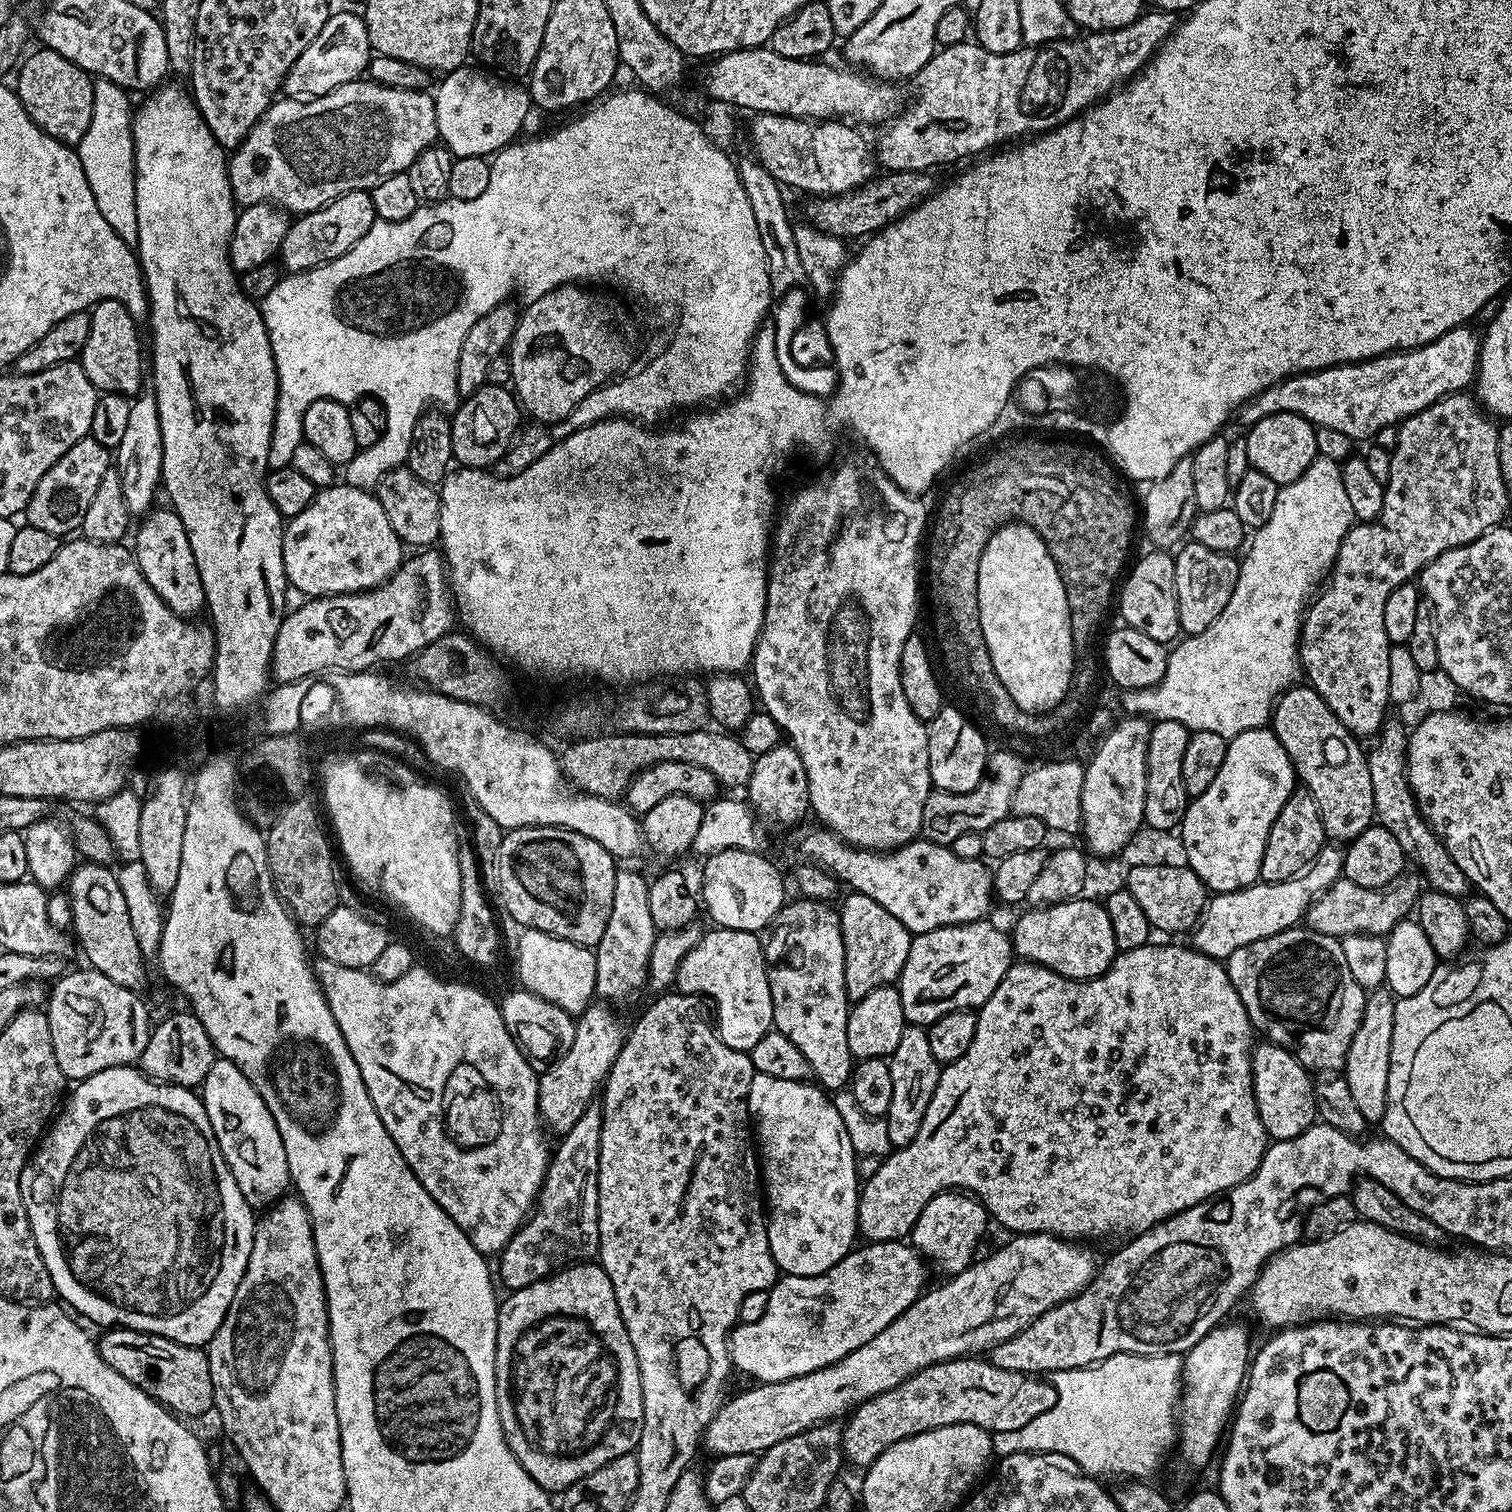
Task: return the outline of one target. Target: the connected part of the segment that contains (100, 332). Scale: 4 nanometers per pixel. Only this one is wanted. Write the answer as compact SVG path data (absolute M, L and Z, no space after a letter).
M101 300L90 312L90 336L86 338L86 346L80 352L78 360L83 364L90 382L101 393L117 392L119 396L135 397L141 391L140 383L146 380L146 364L140 361L140 336L136 333L137 321L117 300Z

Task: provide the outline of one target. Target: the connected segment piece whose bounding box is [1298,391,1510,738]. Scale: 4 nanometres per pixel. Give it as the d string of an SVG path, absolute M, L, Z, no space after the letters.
M1467 391L1456 392L1452 396L1443 396L1438 402L1426 406L1426 410L1422 410L1413 416L1407 416L1399 425L1396 447L1391 451L1390 478L1388 483L1384 485L1385 500L1382 502L1381 512L1376 520L1368 523L1353 523L1352 529L1344 536L1342 546L1336 555L1336 562L1332 566L1326 583L1317 591L1305 611L1304 623L1300 626L1300 643L1298 645L1303 675L1306 680L1308 676L1307 683L1323 698L1326 706L1330 706L1330 710L1340 719L1342 726L1346 726L1346 730L1350 730L1353 736L1357 738L1375 737L1384 727L1386 717L1389 715L1389 713L1387 714L1388 700L1390 704L1390 697L1393 695L1390 686L1390 654L1392 648L1386 638L1386 626L1382 623L1382 617L1386 610L1386 598L1390 598L1390 594L1394 594L1394 590L1398 590L1398 586L1415 581L1419 577L1420 571L1430 562L1434 562L1448 548L1466 546L1477 540L1482 534L1489 532L1491 528L1501 527L1505 523L1504 515L1508 512L1510 498L1506 494L1506 484L1502 482L1502 472L1498 466L1499 441L1500 428L1497 421L1482 414L1481 405Z

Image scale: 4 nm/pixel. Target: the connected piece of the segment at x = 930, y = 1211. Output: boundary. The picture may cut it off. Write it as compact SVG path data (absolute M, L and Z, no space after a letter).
M956 1190L939 1192L922 1210L920 1216L915 1217L912 1224L910 1243L925 1261L936 1263L940 1272L945 1272L945 1277L951 1278L973 1263L977 1255L976 1243L980 1235L990 1225L987 1208L971 1194L961 1194Z

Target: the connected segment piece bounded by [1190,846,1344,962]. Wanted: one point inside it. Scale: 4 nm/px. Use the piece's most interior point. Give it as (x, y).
(1231, 920)

